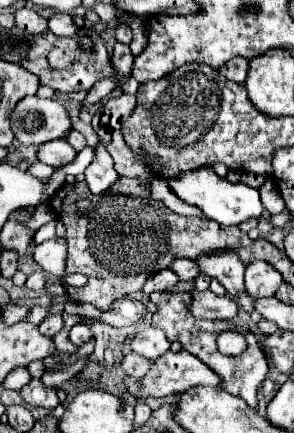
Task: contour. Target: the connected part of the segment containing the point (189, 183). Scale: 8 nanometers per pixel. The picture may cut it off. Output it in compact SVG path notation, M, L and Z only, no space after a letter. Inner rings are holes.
M131 150L133 152L133 160L141 166L147 168L147 172L153 176L153 178L159 178L159 180L165 180L171 188L171 192L181 198L183 202L191 204L191 206L197 206L205 218L209 220L215 220L217 224L221 226L231 226L231 224L241 224L249 218L259 218L261 212L263 212L263 206L261 206L261 200L259 200L259 190L257 188L251 188L251 186L245 186L241 182L237 184L231 184L229 180L221 178L215 174L213 168L197 168L197 170L187 170L185 174L179 174L179 176L163 176L163 166L161 166L161 160L159 158L149 158L149 154L145 154L145 150Z

